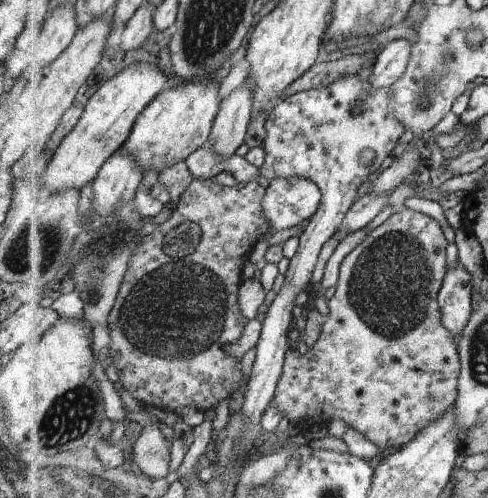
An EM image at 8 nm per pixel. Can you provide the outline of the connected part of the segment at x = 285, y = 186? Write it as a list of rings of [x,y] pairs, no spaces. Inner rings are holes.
[[[277,177],[270,181],[264,209],[271,231],[287,230],[313,216],[322,203],[319,185],[305,177]]]

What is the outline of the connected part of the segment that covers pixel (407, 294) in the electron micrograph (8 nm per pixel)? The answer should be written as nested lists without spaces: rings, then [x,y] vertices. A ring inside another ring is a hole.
[[[410,208],[391,215],[384,223],[373,231],[357,247],[355,247],[343,261],[340,268],[340,279],[334,296],[328,303],[329,316],[322,328],[318,341],[303,354],[299,354],[293,346],[287,351],[284,371],[279,379],[274,400],[280,411],[289,422],[296,422],[307,426],[301,430],[306,432],[311,426],[328,426],[331,420],[341,419],[349,429],[361,431],[371,442],[378,444],[380,450],[399,450],[411,442],[433,421],[439,421],[449,409],[456,404],[459,396],[459,384],[462,371],[458,341],[445,328],[443,314],[438,297],[443,286],[443,278],[447,272],[447,238],[441,226],[429,216],[415,212]]]

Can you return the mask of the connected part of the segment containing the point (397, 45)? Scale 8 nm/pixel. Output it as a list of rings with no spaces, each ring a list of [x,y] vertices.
[[[393,39],[384,46],[369,80],[375,88],[392,87],[406,76],[411,60],[412,43],[405,39]]]

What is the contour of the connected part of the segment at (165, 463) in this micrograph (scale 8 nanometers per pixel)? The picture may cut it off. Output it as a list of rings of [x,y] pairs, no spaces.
[[[157,423],[142,428],[133,445],[133,463],[141,474],[155,480],[164,479],[171,472],[172,445],[161,434]]]

